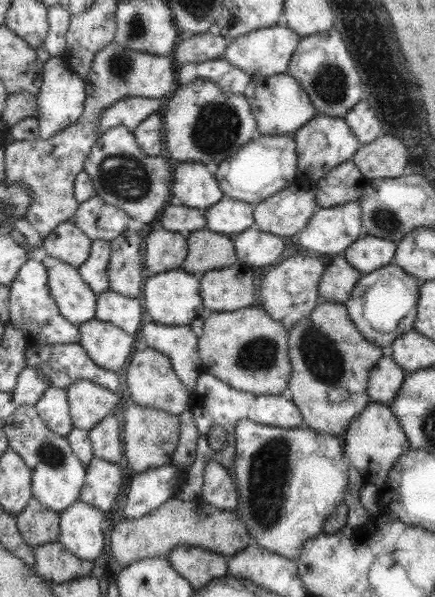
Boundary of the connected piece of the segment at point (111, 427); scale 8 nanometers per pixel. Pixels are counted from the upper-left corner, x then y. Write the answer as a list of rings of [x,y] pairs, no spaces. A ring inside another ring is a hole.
[[[114,413],[95,423],[88,431],[92,451],[95,458],[113,463],[124,462],[124,443],[120,431],[120,424]]]

